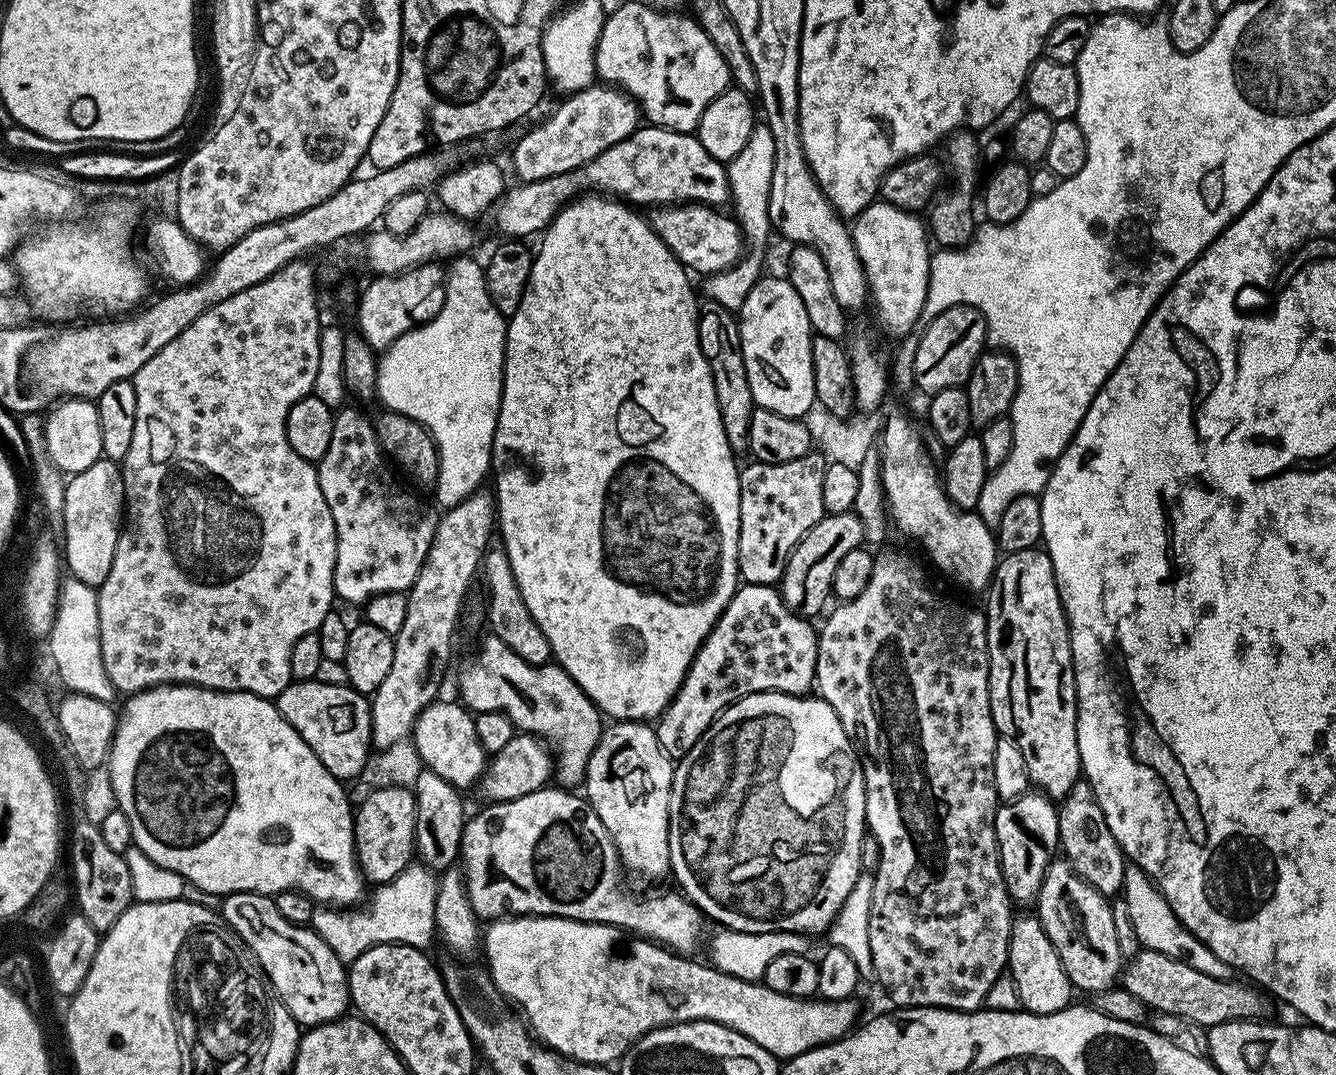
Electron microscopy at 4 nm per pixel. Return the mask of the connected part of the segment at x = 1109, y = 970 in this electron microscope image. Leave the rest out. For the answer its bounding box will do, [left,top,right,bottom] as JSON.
[1039,858,1122,994]

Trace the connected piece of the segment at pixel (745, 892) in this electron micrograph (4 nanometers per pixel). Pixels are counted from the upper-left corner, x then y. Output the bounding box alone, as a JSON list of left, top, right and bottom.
[669,692,866,934]

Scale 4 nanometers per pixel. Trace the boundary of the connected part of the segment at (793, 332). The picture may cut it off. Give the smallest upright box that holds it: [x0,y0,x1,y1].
[738,275,816,417]

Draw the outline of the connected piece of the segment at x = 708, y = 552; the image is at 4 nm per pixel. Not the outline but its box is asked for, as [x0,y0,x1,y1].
[492,194,740,722]

